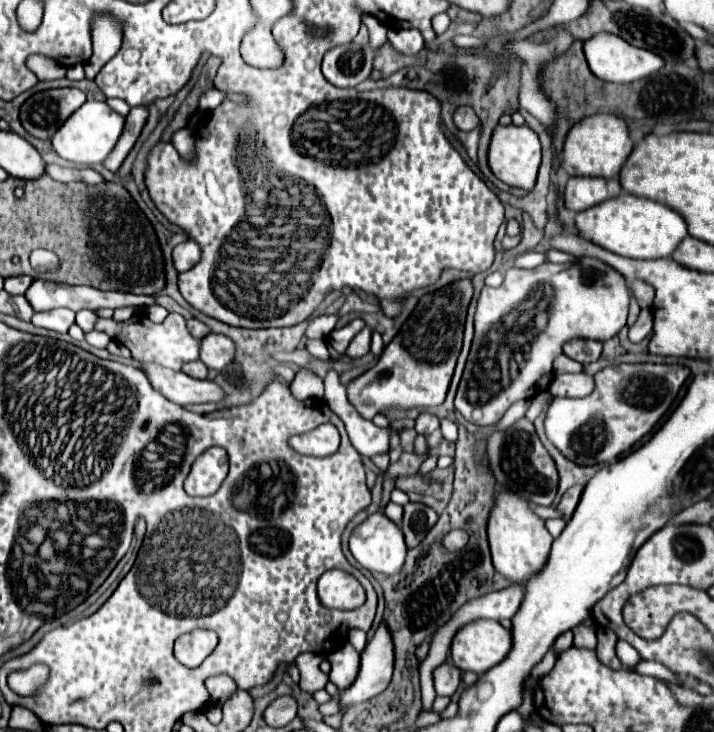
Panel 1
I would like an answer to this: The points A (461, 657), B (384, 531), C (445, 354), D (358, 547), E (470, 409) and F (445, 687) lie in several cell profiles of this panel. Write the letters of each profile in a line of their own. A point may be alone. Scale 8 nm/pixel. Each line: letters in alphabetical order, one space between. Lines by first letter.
A
B D
C
E
F

